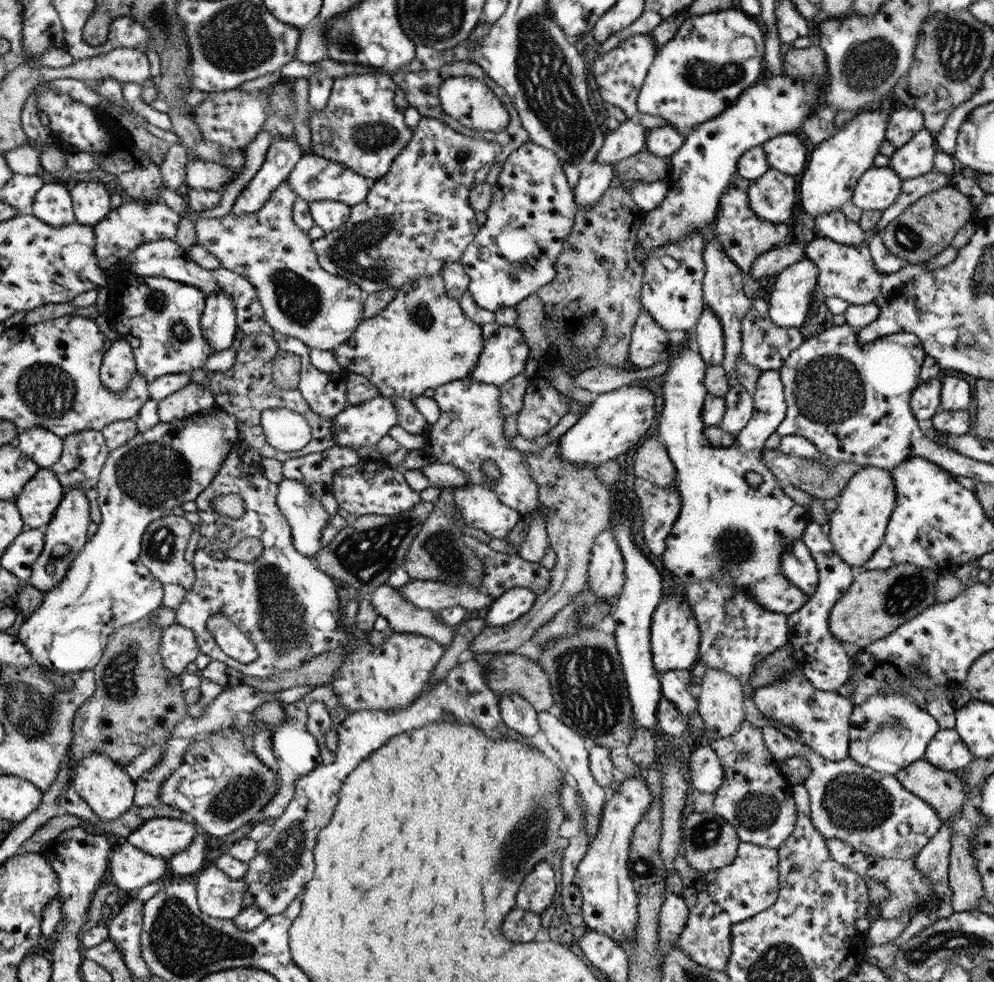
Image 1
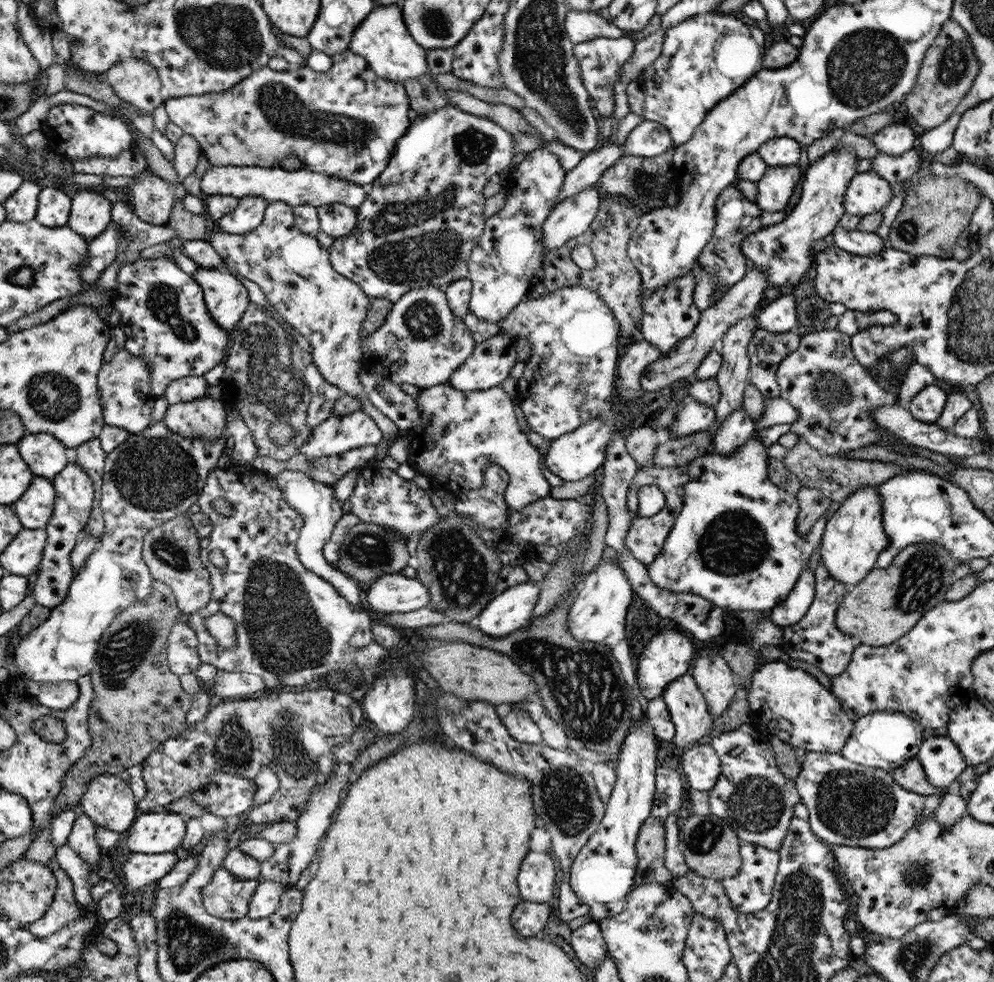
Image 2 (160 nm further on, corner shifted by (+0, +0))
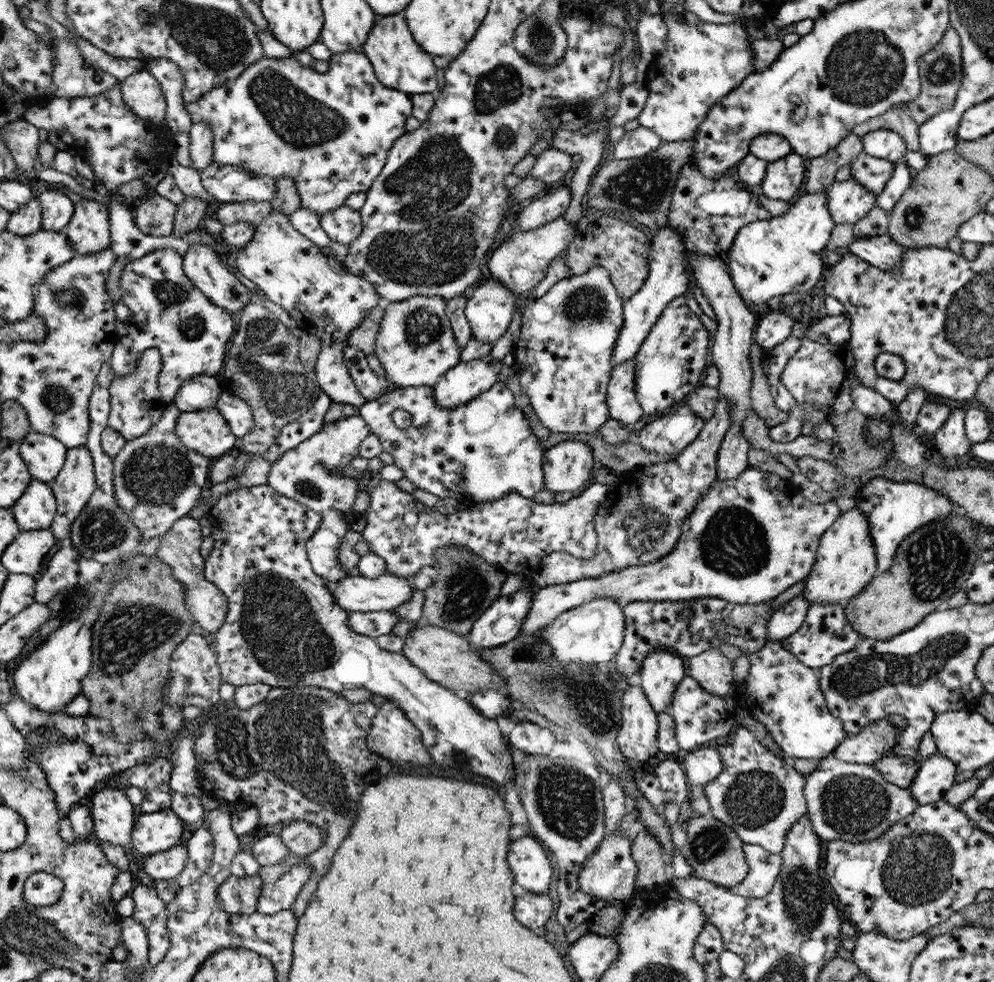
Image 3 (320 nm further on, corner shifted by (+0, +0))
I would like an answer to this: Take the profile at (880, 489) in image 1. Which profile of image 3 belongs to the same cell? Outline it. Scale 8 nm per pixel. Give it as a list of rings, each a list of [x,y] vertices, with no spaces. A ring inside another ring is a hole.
[[[857,507],[841,513],[841,515],[831,524],[826,532],[822,533],[816,553],[816,560],[805,578],[805,586],[803,588],[803,596],[812,605],[818,604],[841,604],[850,602],[855,595],[860,594],[866,585],[878,573],[877,556],[875,553],[874,543],[870,536],[870,525],[865,514]]]

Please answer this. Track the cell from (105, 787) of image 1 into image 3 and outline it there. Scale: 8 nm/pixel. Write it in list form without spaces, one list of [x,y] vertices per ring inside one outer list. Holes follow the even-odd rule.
[[[105,787],[94,794],[90,810],[95,838],[114,846],[128,844],[130,832],[136,826],[134,807],[123,788]]]

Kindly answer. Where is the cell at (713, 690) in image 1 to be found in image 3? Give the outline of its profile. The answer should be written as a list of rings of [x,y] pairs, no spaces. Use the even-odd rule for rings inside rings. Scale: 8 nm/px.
[[[717,646],[698,656],[688,657],[687,664],[690,666],[690,677],[708,694],[724,698],[724,694],[730,690],[734,682],[730,660],[719,652]]]

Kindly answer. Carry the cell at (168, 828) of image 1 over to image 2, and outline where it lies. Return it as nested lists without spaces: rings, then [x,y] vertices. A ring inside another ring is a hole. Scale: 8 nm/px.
[[[143,812],[127,833],[126,846],[131,852],[175,852],[187,834],[186,818],[178,813]]]

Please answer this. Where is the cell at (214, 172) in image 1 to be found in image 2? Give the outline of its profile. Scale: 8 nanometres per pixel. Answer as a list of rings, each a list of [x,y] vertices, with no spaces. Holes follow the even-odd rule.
[[[212,165],[206,170],[200,184],[203,196],[232,196],[238,199],[246,196],[264,197],[268,204],[285,201],[294,208],[301,205],[318,208],[331,203],[341,203],[357,210],[365,202],[368,191],[367,187],[304,168],[286,170],[281,167],[263,168],[253,165],[244,167]]]

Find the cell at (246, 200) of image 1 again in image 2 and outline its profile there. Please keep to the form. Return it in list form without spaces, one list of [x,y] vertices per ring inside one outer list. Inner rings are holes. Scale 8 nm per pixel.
[[[242,197],[236,209],[217,220],[218,227],[226,233],[246,234],[260,226],[268,205],[264,197]]]

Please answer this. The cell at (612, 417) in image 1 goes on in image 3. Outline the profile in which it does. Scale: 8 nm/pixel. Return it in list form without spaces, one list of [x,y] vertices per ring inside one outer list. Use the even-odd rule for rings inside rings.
[[[562,441],[545,455],[545,489],[552,494],[582,488],[592,472],[593,450],[580,441]]]

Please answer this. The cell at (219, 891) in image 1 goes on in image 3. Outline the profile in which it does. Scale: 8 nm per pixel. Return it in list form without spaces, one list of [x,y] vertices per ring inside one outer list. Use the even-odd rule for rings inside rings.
[[[231,874],[219,886],[218,898],[226,912],[249,915],[257,910],[263,887],[260,875],[237,877]]]

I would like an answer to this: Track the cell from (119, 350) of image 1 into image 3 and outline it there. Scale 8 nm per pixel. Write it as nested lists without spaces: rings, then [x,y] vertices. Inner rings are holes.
[[[155,352],[141,356],[137,370],[128,376],[116,376],[109,386],[111,409],[106,426],[117,430],[127,441],[134,440],[148,432],[156,424],[162,413],[170,405],[160,394],[157,376],[161,369],[161,359]]]

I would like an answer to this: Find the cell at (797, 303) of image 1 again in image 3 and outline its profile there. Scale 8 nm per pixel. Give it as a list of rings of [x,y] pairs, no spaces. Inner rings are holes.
[[[773,309],[768,314],[758,317],[753,340],[762,349],[775,348],[790,337],[793,324],[794,318],[788,309]]]

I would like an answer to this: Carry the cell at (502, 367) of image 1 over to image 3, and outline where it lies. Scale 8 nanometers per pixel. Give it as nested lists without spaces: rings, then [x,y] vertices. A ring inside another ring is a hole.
[[[487,354],[476,360],[462,361],[433,384],[436,399],[442,408],[456,408],[476,399],[498,383],[502,361]]]

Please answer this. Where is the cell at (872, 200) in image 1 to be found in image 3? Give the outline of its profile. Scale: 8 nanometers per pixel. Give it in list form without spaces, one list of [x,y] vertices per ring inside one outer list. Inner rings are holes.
[[[852,179],[845,182],[833,182],[828,191],[828,209],[832,221],[838,224],[854,224],[861,220],[877,205],[877,198],[872,191],[862,187]]]

